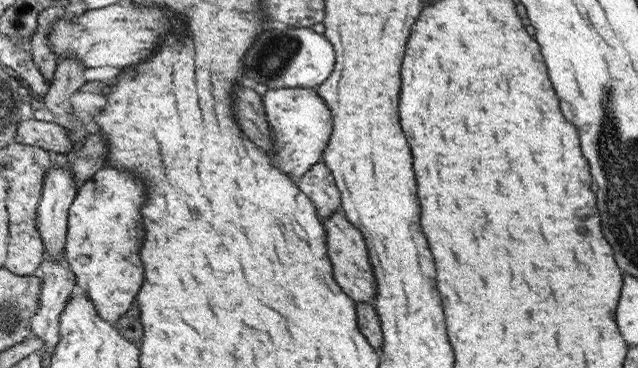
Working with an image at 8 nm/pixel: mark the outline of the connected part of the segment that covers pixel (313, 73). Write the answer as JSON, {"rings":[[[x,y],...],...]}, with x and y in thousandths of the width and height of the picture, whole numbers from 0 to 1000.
{"rings":[[[434,63],[434,73],[417,82],[397,111],[393,133],[384,149],[381,215],[387,215],[389,228],[395,234],[412,226],[412,231],[418,231],[422,245],[464,236],[494,239],[516,209],[516,201],[524,190],[525,168],[527,149],[522,122],[509,98],[494,90],[487,76],[444,79]]]}

